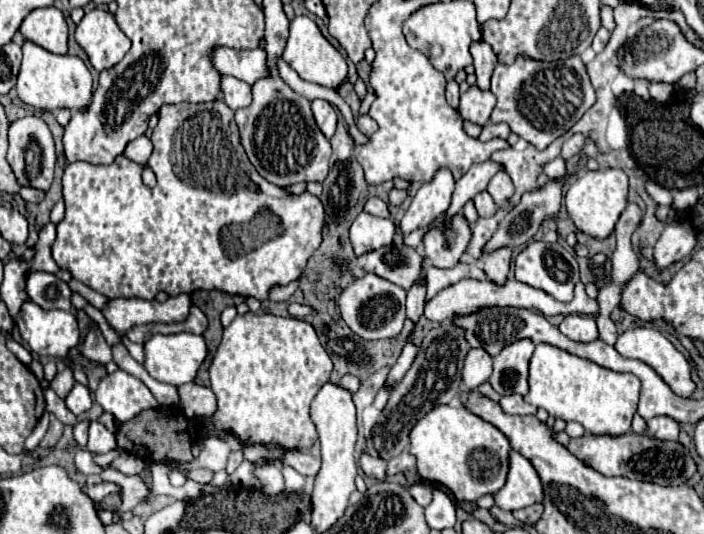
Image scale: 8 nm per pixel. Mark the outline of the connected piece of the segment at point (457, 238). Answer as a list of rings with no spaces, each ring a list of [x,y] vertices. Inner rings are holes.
[[[457,214],[445,224],[433,228],[423,238],[423,250],[427,262],[437,268],[453,268],[459,264],[461,254],[465,252],[471,238],[471,230],[467,220]]]

